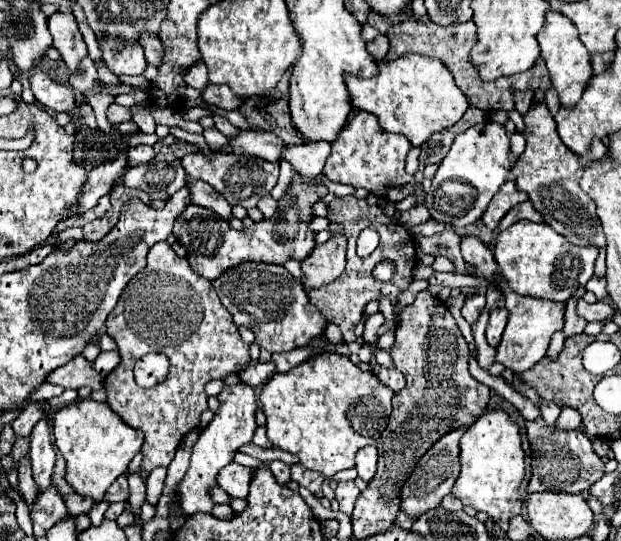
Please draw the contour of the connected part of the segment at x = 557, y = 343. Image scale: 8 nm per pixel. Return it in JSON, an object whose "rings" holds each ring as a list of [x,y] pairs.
{"rings":[[[556,331],[551,337],[550,344],[546,352],[546,356],[549,356],[551,360],[557,358],[557,356],[563,348],[564,340],[565,336],[563,331]]]}

